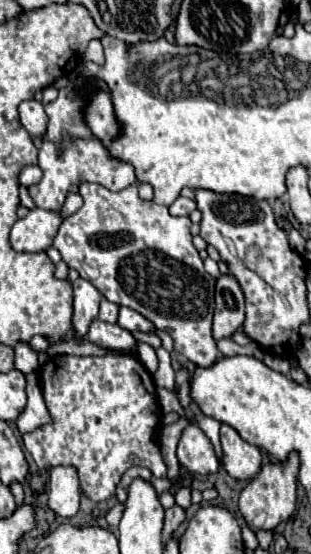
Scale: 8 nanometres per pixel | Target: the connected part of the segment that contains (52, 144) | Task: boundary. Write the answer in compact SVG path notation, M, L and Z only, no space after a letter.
M93 78L83 84L69 84L59 90L59 98L45 106L45 114L49 116L47 134L41 140L39 148L39 168L43 170L43 178L39 184L29 188L29 196L43 210L61 210L69 192L79 192L81 182L103 184L105 188L119 190L131 184L137 184L135 168L123 160L117 160L109 154L109 150L93 136L91 128L85 122L85 108L91 102L93 88L99 88L109 94L109 88L103 80Z

